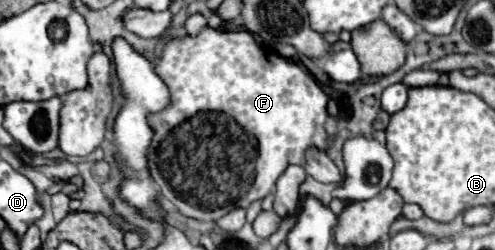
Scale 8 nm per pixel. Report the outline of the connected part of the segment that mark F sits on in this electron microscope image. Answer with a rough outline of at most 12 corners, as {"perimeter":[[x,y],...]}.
{"perimeter":[[250,31],[172,37],[148,171],[218,221],[328,145],[328,95]]}

